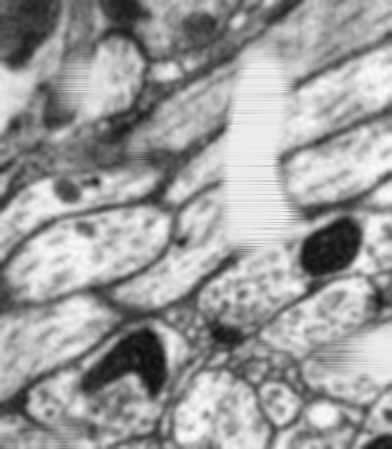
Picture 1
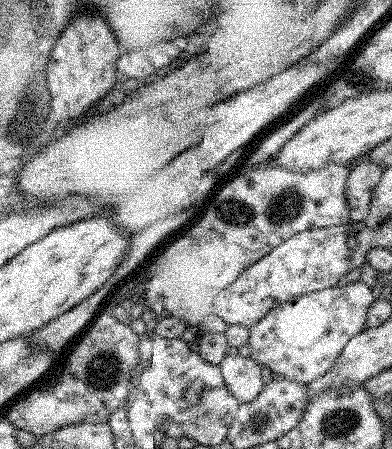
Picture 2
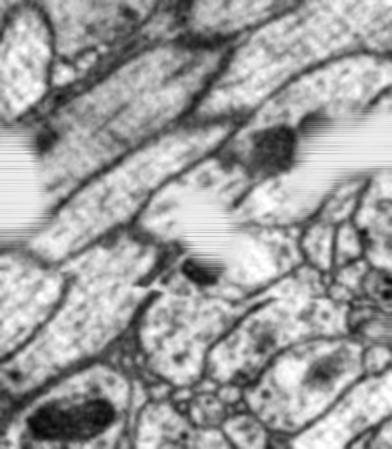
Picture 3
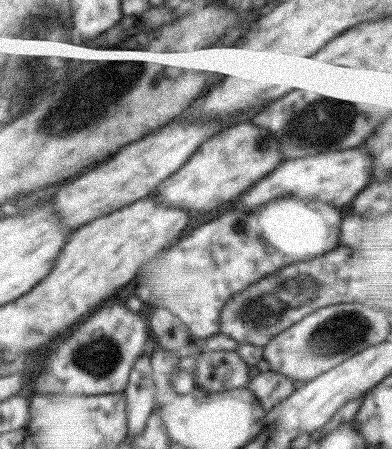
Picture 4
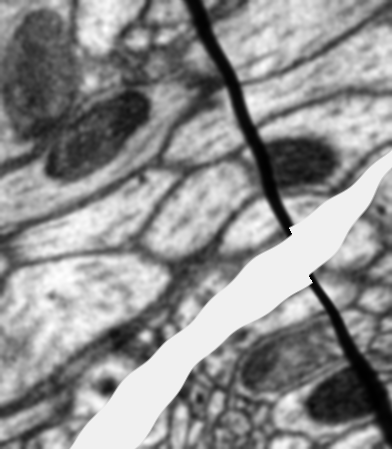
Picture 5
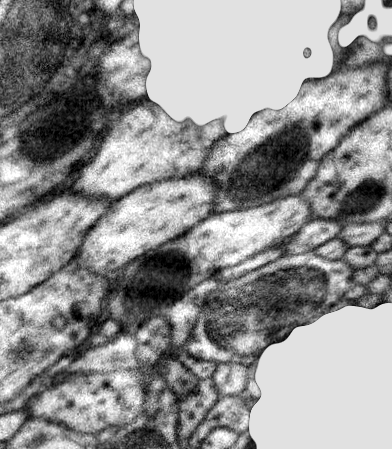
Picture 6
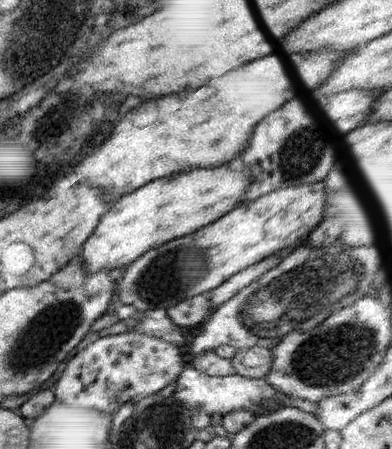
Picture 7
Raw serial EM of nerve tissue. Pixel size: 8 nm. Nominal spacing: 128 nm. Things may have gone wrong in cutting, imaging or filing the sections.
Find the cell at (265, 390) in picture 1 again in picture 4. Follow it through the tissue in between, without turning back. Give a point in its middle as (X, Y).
(273, 388)

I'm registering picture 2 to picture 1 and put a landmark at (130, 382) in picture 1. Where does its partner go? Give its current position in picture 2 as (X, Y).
(79, 367)

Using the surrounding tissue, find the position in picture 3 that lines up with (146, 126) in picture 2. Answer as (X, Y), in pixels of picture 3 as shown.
(77, 135)

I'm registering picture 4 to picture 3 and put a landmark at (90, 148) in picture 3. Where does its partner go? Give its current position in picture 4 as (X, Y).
(154, 91)

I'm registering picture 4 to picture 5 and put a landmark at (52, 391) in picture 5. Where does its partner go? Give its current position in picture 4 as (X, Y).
(62, 356)

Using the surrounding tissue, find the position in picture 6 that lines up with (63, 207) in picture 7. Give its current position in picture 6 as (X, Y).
(36, 232)

